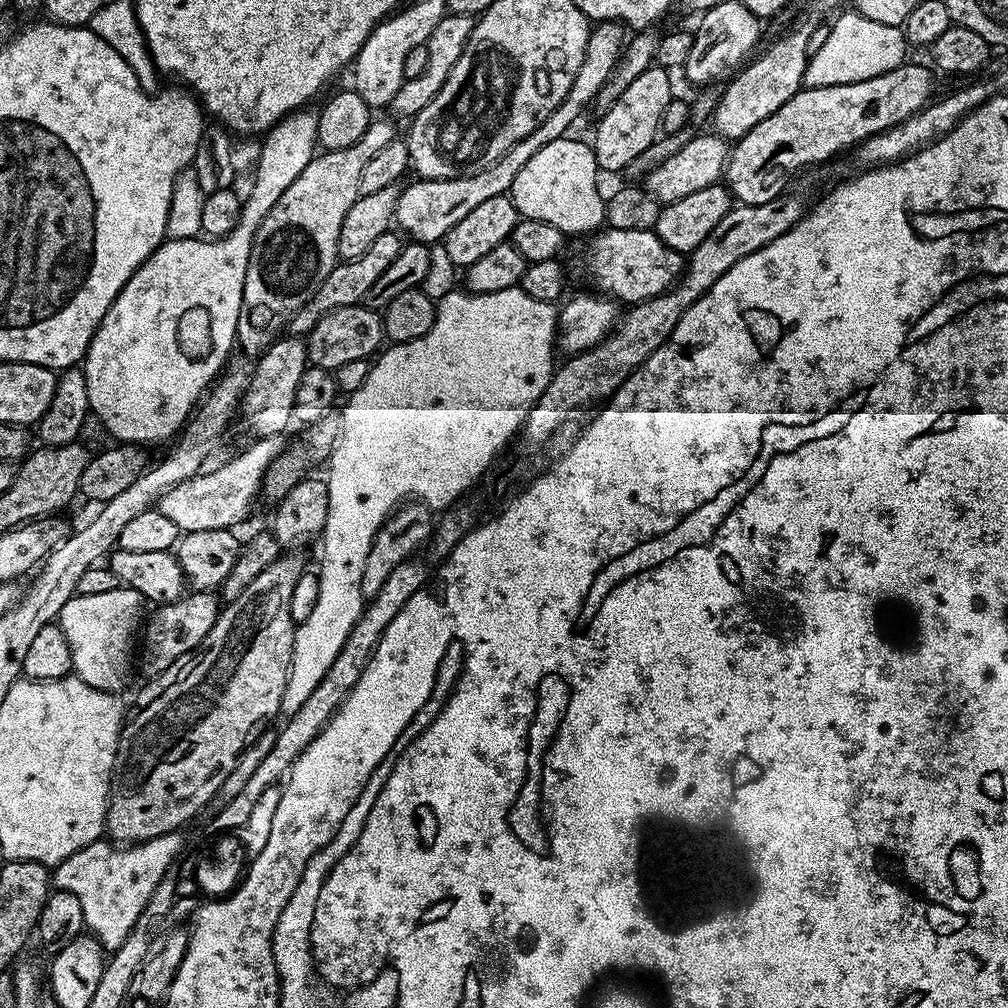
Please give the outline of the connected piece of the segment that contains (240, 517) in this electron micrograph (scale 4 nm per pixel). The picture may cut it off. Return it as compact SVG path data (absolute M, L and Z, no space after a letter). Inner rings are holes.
M283 435L262 436L253 439L252 445L245 452L228 460L225 464L217 466L213 472L201 471L199 476L191 476L186 482L178 482L174 490L166 490L162 494L158 510L178 526L181 533L194 530L222 530L223 528L235 529L248 516L256 496L261 495L264 475L274 462L279 452L286 447Z

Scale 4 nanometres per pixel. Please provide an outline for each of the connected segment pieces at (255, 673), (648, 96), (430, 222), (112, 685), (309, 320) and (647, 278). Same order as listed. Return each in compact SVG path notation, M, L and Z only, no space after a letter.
M296 550L281 554L238 598L221 607L220 617L210 634L189 652L174 671L151 681L156 693L140 704L136 713L125 719L116 747L116 765L112 767L112 791L108 793L108 813L104 819L106 832L113 841L139 844L167 832L183 829L183 824L215 797L217 790L234 770L238 758L252 743L263 720L280 712L280 703L288 685L297 621L290 614L290 598L294 586L306 570Z
M650 67L642 70L626 90L622 90L619 98L609 108L603 109L600 125L596 128L596 137L591 137L590 143L596 155L596 166L601 173L623 173L624 167L646 146L650 146L658 139L662 114L666 114L666 106L674 99L672 80L669 69Z
M614 20L597 23L589 31L582 66L578 66L578 74L566 98L562 98L562 102L552 111L550 118L546 118L546 122L542 122L529 136L522 138L522 142L510 146L510 150L506 150L506 154L498 157L489 168L476 172L473 176L459 176L449 180L413 179L413 184L408 189L405 187L398 198L395 227L401 233L409 232L413 241L431 246L443 241L444 235L456 223L462 222L462 218L466 218L466 214L470 214L470 210L477 208L481 202L505 195L511 189L514 178L518 178L518 170L522 170L522 166L526 166L526 162L530 162L530 158L534 158L534 154L538 154L542 146L565 139L571 133L568 131L571 130L572 123L583 114L584 107L595 101L604 83L616 71L616 64L626 44L624 32L626 33L625 25Z
M123 586L110 590L107 594L75 595L70 598L70 602L66 602L66 606L62 606L58 623L72 651L71 671L79 676L82 682L103 692L119 693L121 691L120 687L127 682L132 668L134 672L134 649L137 647L138 633L146 616L144 607L146 607L146 601L138 594L138 590Z
M389 230L382 234L382 238L377 238L374 241L374 246L370 246L370 250L366 250L366 254L353 260L340 260L332 267L330 274L326 274L326 282L322 282L322 286L310 298L310 301L304 303L292 315L286 325L287 331L294 336L306 336L321 318L330 314L330 310L338 310L342 306L361 303L366 290L370 290L370 286L374 286L374 281L388 269L390 262L394 262L394 258L398 258L398 254L404 249L404 246L405 241L402 239L401 233Z
M605 227L597 231L591 237L588 244L588 253L584 256L584 264L588 267L588 276L597 284L603 295L625 305L631 306L642 300L649 300L658 294L662 294L667 288L672 287L680 279L686 263L685 257L674 249L666 247L656 237L655 231L646 230L618 230L617 228Z

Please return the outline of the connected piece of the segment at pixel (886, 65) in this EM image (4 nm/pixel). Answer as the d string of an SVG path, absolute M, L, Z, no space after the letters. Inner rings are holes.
M855 10L843 12L841 11L835 17L836 21L831 21L829 38L820 47L818 54L809 56L808 65L804 71L803 87L817 88L862 82L866 78L886 74L899 64L905 63L906 41L903 27L895 28L886 26L882 22L874 22L874 18L866 18Z

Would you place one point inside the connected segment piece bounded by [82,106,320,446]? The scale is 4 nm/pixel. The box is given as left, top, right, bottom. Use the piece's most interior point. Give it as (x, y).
(166, 338)

